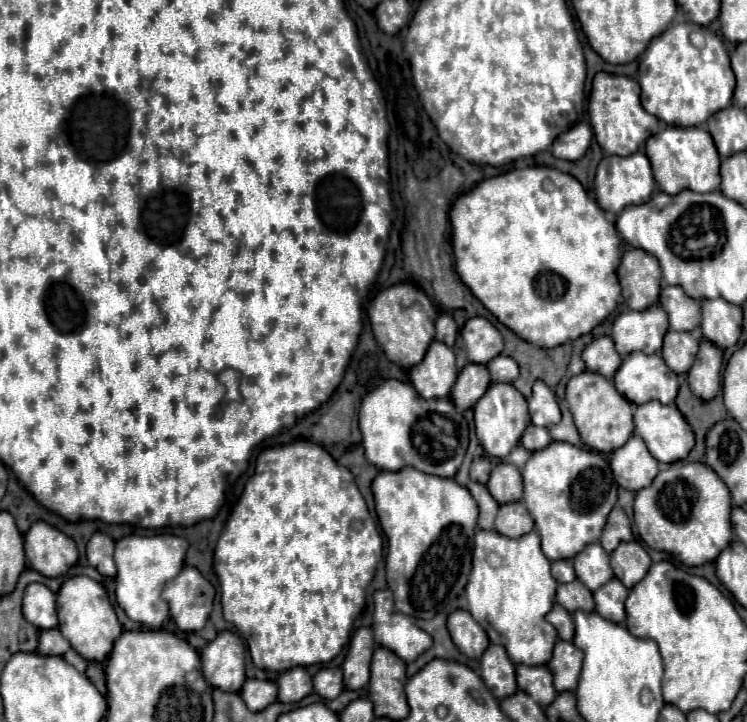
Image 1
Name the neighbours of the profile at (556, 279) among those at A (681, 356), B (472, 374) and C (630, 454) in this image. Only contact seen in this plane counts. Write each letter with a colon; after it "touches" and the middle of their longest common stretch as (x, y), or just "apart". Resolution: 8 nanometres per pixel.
A: apart
B: apart
C: apart

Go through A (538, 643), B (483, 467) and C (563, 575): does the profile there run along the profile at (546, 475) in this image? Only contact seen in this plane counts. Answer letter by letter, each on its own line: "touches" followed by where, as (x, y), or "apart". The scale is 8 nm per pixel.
A: touches (541, 547)
B: apart
C: touches (562, 558)

